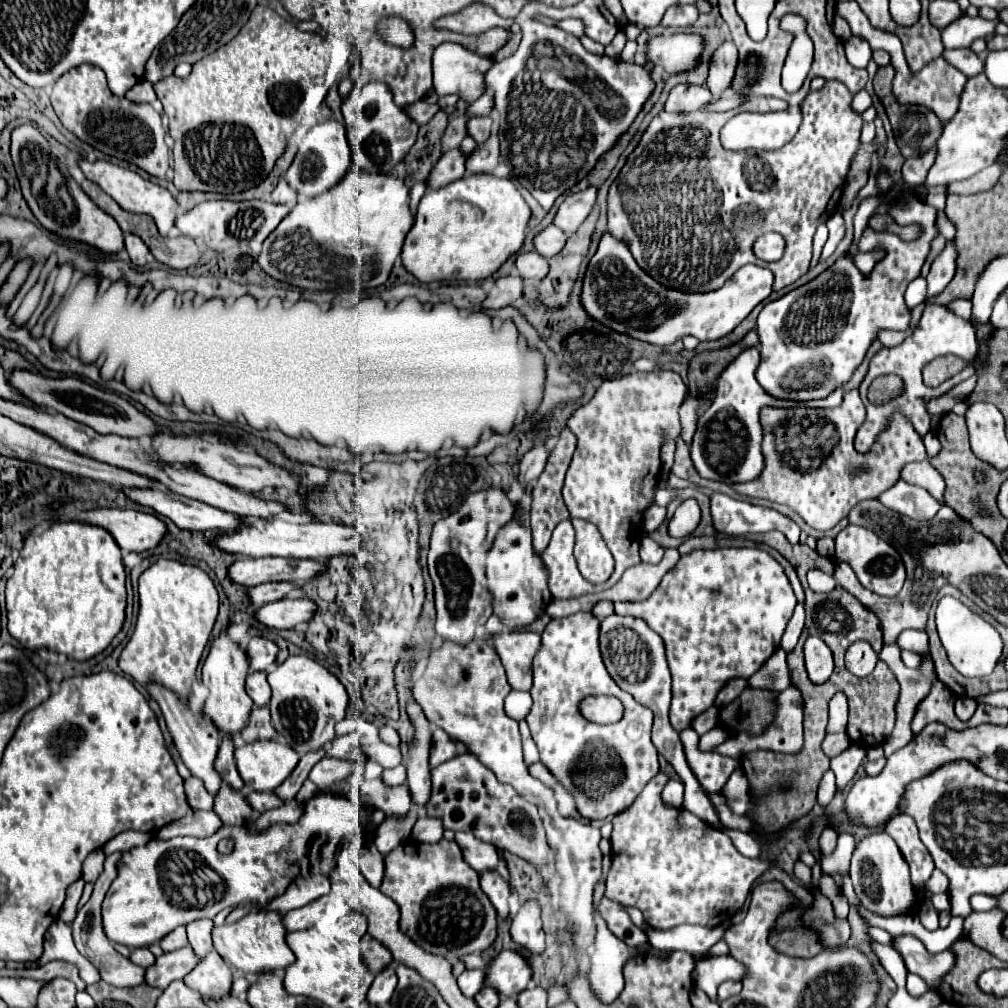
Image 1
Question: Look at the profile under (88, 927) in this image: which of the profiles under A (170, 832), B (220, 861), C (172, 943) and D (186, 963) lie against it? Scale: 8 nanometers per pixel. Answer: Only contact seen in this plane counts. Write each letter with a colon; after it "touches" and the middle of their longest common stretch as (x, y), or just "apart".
A: apart
B: touches (102, 924)
C: apart
D: touches (144, 975)

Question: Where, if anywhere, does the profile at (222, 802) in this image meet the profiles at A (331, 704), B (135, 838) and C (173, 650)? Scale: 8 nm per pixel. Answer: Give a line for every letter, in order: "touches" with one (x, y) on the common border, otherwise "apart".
A: apart
B: apart
C: apart

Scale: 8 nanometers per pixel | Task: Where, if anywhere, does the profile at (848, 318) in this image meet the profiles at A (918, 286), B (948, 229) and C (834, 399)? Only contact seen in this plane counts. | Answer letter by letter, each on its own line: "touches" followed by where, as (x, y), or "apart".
A: touches (905, 291)
B: touches (935, 223)
C: touches (820, 398)

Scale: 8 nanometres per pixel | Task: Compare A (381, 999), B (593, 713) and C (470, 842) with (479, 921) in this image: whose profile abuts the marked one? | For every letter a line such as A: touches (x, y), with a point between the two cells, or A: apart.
A: apart
B: apart
C: touches (464, 860)

